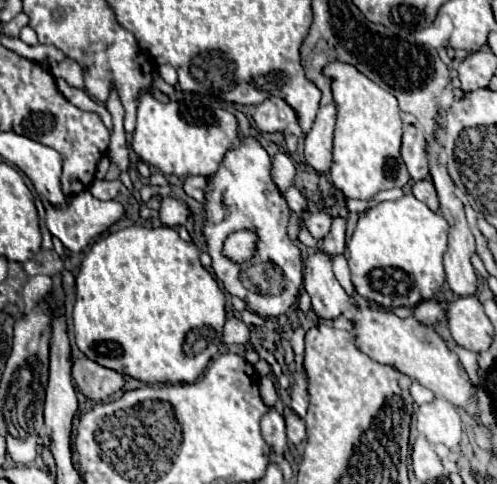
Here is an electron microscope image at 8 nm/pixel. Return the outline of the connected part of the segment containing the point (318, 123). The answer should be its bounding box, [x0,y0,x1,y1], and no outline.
[305,103,335,173]

